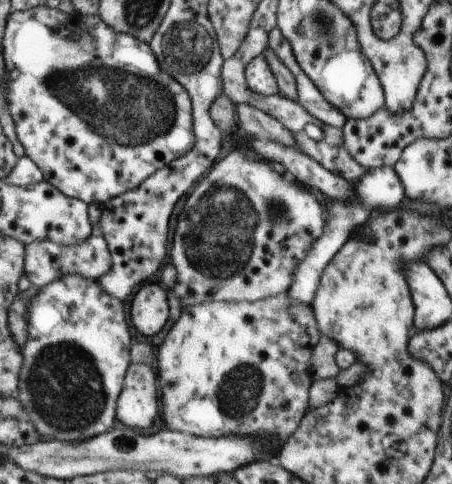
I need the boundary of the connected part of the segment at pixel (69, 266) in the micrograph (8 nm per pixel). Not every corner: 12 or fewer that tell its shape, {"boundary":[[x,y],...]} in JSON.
{"boundary":[[99,224],[77,246],[39,240],[26,246],[25,272],[43,286],[81,274],[100,279],[113,268]]}

